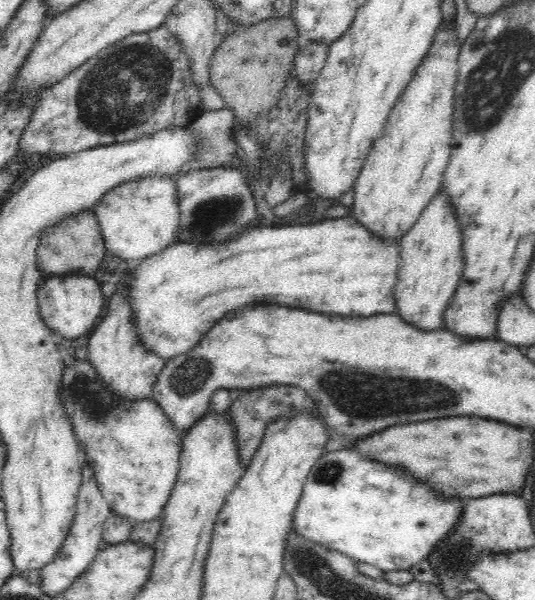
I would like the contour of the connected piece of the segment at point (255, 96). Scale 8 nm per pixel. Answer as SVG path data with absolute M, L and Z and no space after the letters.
M271 17L257 24L237 26L230 35L223 38L222 43L214 50L208 68L210 83L221 95L223 103L234 112L241 126L249 128L259 115L271 110L281 98L282 90L292 74L299 38L298 30L291 17Z

